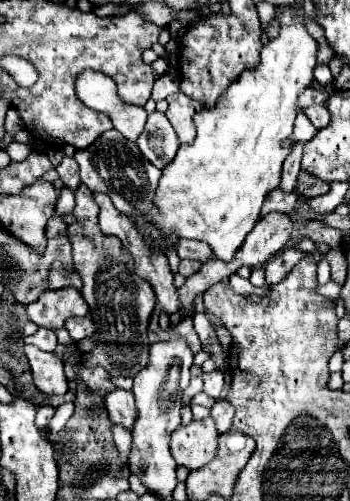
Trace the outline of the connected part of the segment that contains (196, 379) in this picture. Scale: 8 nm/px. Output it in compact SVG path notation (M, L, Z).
M193 376L191 378L191 382L189 382L189 386L183 390L183 404L189 404L191 402L191 398L195 396L195 394L199 394L203 390L203 378L201 376Z

